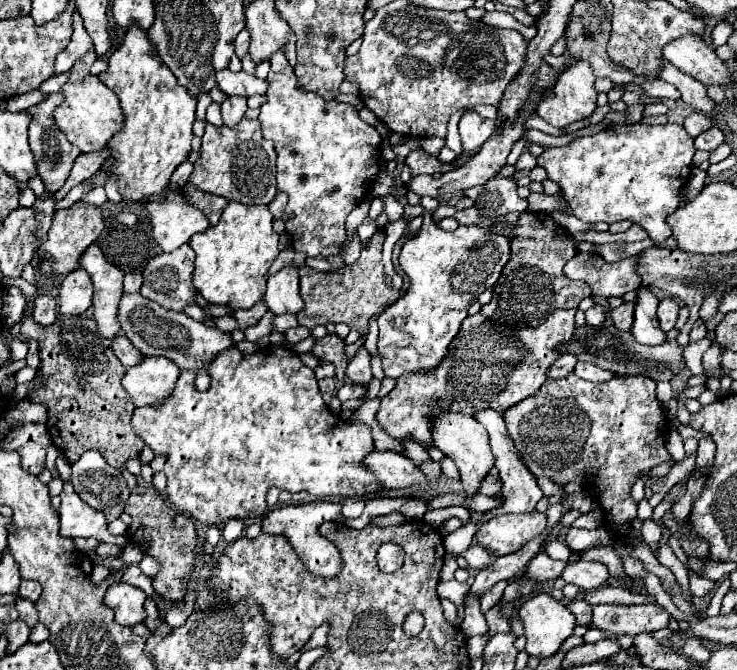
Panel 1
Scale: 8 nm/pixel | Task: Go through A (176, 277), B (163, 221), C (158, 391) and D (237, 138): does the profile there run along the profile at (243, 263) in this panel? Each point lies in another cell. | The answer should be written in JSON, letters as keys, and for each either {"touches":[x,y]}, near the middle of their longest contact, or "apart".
{"A":{"touches":[192,267]},"B":{"touches":[199,232]},"C":"apart","D":{"touches":[248,204]}}

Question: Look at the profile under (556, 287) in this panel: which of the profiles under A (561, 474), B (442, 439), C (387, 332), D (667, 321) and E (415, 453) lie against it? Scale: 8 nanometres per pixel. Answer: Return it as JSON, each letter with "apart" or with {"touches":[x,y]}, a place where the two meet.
{"A":{"touches":[525,398]},"B":{"touches":[456,412]},"C":{"touches":[442,358]},"D":"apart","E":{"touches":[415,441]}}

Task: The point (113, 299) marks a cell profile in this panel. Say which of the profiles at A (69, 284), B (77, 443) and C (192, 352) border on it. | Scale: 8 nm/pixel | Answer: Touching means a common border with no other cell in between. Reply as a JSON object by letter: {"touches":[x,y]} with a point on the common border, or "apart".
{"A":{"touches":[91,282]},"B":{"touches":[99,331]},"C":{"touches":[117,313]}}

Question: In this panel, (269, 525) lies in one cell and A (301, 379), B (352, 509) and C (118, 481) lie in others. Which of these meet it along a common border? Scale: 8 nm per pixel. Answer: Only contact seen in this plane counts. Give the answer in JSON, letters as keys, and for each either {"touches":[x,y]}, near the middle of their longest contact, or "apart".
{"A":{"touches":[326,501]},"B":{"touches":[340,510]},"C":"apart"}

